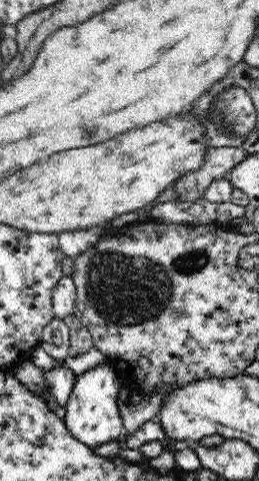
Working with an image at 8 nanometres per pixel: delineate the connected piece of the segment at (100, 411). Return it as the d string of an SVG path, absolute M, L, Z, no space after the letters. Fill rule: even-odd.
M113 364L90 369L79 376L69 401L64 405L63 419L69 433L92 450L105 443L117 442L119 435L126 433L122 424L121 406L117 403L117 395L123 388L123 381L114 370Z

